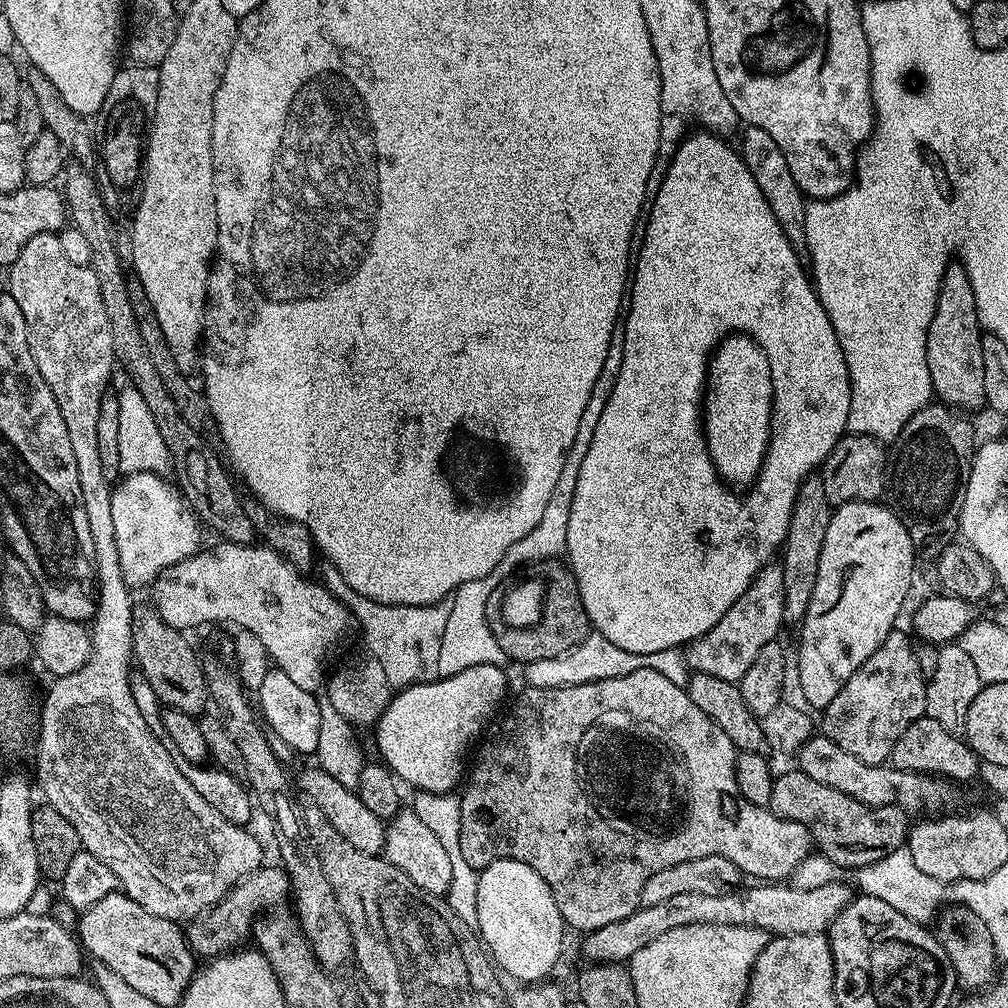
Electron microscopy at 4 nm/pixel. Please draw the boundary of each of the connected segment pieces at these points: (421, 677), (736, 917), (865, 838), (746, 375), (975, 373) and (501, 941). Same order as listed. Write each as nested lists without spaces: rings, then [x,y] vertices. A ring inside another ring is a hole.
[[[321,561],[318,566],[319,579],[328,592],[339,598],[346,605],[357,625],[364,632],[365,648],[369,655],[378,658],[382,670],[386,673],[387,682],[393,689],[399,690],[414,684],[438,678],[438,659],[441,650],[443,631],[446,630],[447,619],[454,607],[452,596],[444,596],[437,603],[426,606],[402,606],[375,602],[356,590],[342,577],[333,563]]]
[[[838,879],[815,890],[802,890],[788,882],[760,882],[755,885],[757,888],[748,888],[745,892],[729,890],[721,896],[677,894],[675,898],[666,898],[666,902],[658,902],[655,906],[637,908],[630,918],[622,918],[622,922],[610,922],[610,926],[587,933],[583,937],[584,952],[592,962],[628,962],[634,954],[638,954],[638,950],[642,950],[642,946],[654,942],[654,938],[666,934],[666,930],[695,924],[745,924],[772,936],[824,932],[854,899],[851,886],[844,883],[843,879]]]
[[[793,770],[784,772],[772,781],[772,793],[768,808],[776,815],[802,822],[812,836],[812,843],[819,855],[830,858],[842,870],[848,868],[867,869],[868,865],[878,863],[886,854],[905,847],[910,827],[909,813],[896,804],[886,804],[875,808],[863,804],[834,786],[814,782],[810,774]]]
[[[733,334],[721,340],[708,365],[706,399],[702,404],[704,438],[708,442],[708,453],[714,462],[720,479],[729,485],[748,486],[760,475],[764,457],[770,451],[772,434],[772,371],[766,354],[748,336]]]
[[[949,263],[948,269],[942,274],[934,318],[926,334],[928,369],[935,399],[957,410],[985,407],[982,308],[981,305],[980,308],[976,305],[976,288],[972,285],[972,280],[973,273],[966,271],[963,264]]]
[[[499,859],[481,869],[478,875],[478,934],[495,965],[503,972],[520,980],[522,984],[533,984],[544,979],[558,962],[566,925],[554,901],[553,892],[545,879],[533,867],[517,859]]]

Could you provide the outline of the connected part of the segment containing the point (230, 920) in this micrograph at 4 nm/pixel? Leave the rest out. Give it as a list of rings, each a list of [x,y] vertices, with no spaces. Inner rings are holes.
[[[267,866],[261,867],[255,873],[254,879],[249,878],[237,884],[235,888],[231,888],[218,904],[187,925],[186,939],[189,948],[200,958],[215,958],[239,949],[240,939],[247,934],[248,927],[252,924],[256,904],[260,908],[268,908],[271,904],[278,903],[284,895],[289,895],[289,892],[290,881],[283,871],[271,872]]]

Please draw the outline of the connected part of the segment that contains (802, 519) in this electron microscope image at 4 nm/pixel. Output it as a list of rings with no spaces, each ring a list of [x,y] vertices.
[[[816,474],[806,477],[796,495],[794,510],[790,516],[790,530],[786,534],[782,549],[780,565],[786,586],[785,625],[799,625],[810,606],[810,598],[814,594],[814,582],[818,582],[818,562],[822,558],[822,542],[826,538],[826,526],[830,526],[833,511],[834,506],[826,498],[823,479]]]

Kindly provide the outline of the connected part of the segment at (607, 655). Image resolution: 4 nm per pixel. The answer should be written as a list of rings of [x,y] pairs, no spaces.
[[[592,630],[587,638],[578,642],[572,650],[554,658],[542,658],[539,662],[530,662],[523,665],[524,684],[530,688],[565,688],[578,686],[595,680],[605,680],[615,676],[625,676],[639,668],[658,670],[670,678],[670,682],[684,686],[687,685],[690,669],[685,657],[675,648],[662,650],[654,654],[634,654],[630,650],[622,650],[622,646],[614,646],[601,632]]]

